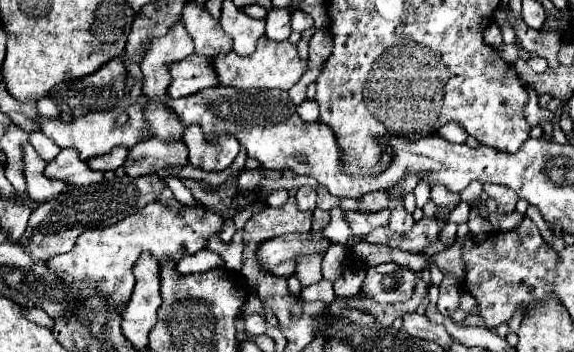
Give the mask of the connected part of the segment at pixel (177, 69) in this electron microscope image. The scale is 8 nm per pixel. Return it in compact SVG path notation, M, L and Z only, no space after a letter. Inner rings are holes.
M191 55L189 59L173 63L169 71L173 77L169 85L169 97L187 97L201 89L219 85L211 59L201 55Z

